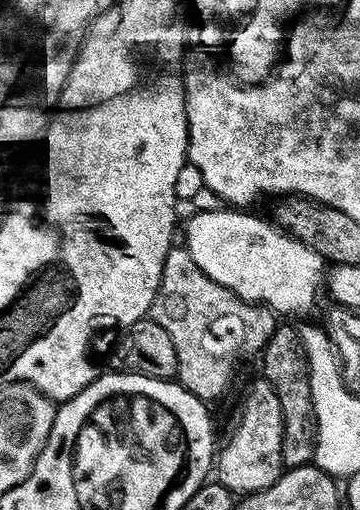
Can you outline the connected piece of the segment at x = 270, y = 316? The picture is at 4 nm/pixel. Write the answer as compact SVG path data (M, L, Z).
M174 248L162 264L162 280L154 296L150 316L170 335L178 352L176 378L180 385L206 404L224 394L240 362L251 354L259 355L278 325L278 315L269 306L242 300L222 288L190 256L187 248Z

